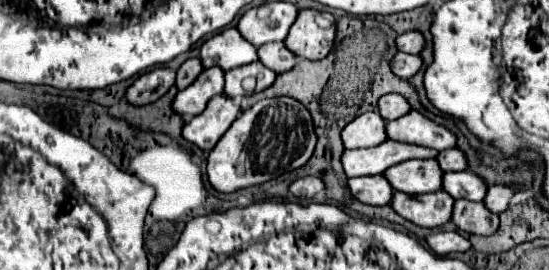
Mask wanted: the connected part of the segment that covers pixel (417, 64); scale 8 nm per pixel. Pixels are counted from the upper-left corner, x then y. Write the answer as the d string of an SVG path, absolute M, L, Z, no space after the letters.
M398 53L390 65L392 65L392 71L394 71L398 77L402 77L402 79L408 81L410 77L414 77L414 75L420 71L422 63L424 63L424 61L422 61L420 55Z

